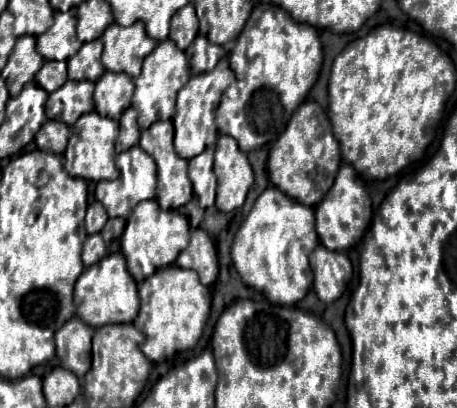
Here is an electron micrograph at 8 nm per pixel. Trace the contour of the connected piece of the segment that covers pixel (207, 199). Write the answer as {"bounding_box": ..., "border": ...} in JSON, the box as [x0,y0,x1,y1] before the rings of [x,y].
{"bounding_box":[189,146,215,208],"border":[[[215,146],[203,150],[199,156],[189,160],[189,178],[193,182],[194,196],[199,198],[201,208],[215,204],[215,174],[213,174],[213,152]]]}

